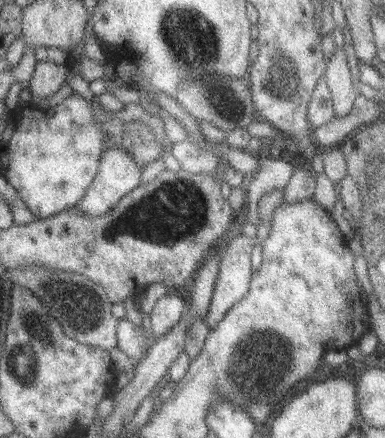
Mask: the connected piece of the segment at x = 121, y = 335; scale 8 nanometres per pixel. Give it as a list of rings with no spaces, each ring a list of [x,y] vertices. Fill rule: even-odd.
[[[125,319],[117,321],[115,339],[117,339],[117,349],[125,353],[129,359],[133,359],[135,363],[143,359],[145,352],[152,344],[152,339],[147,337],[143,328],[139,329]]]

